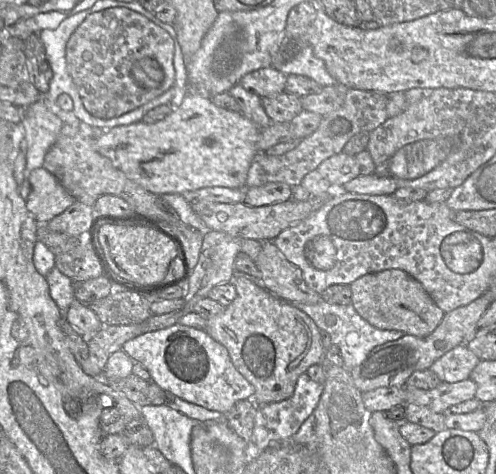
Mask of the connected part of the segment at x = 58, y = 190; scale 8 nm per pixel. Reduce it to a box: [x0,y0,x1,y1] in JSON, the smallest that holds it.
[25,167,76,224]

